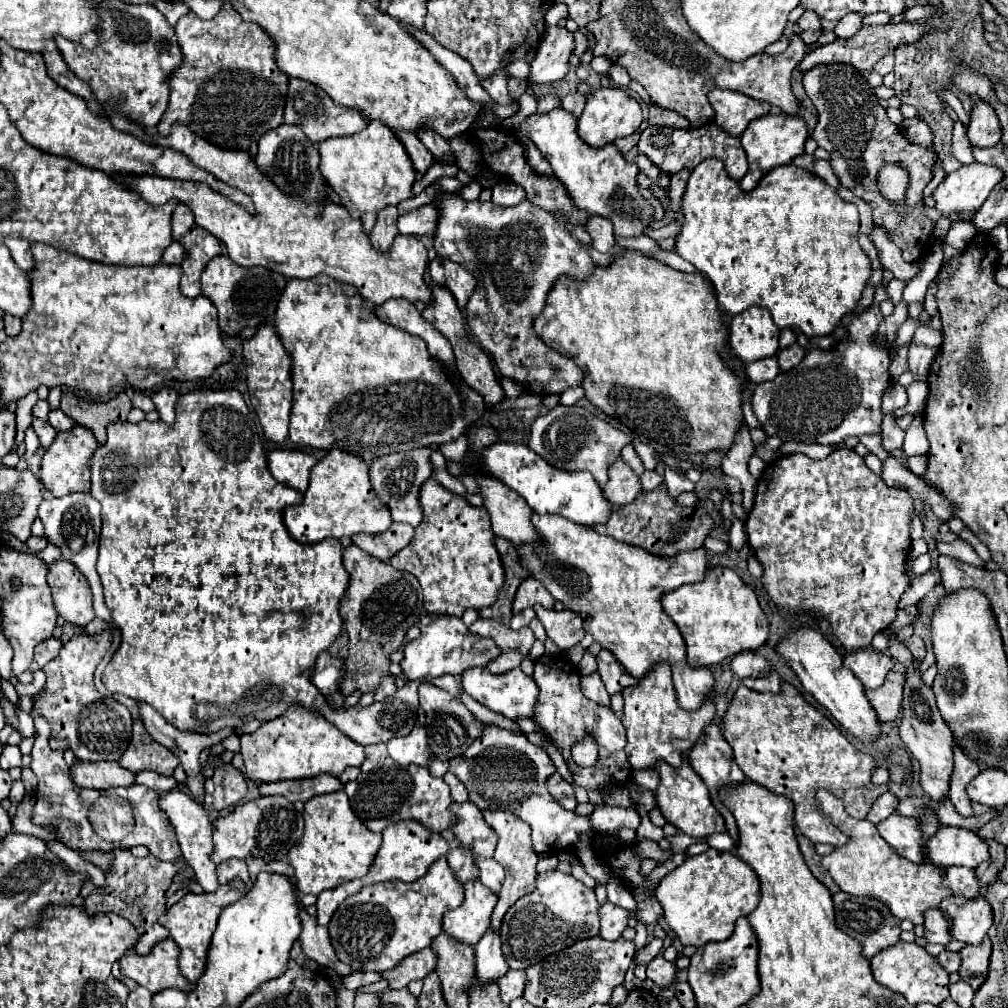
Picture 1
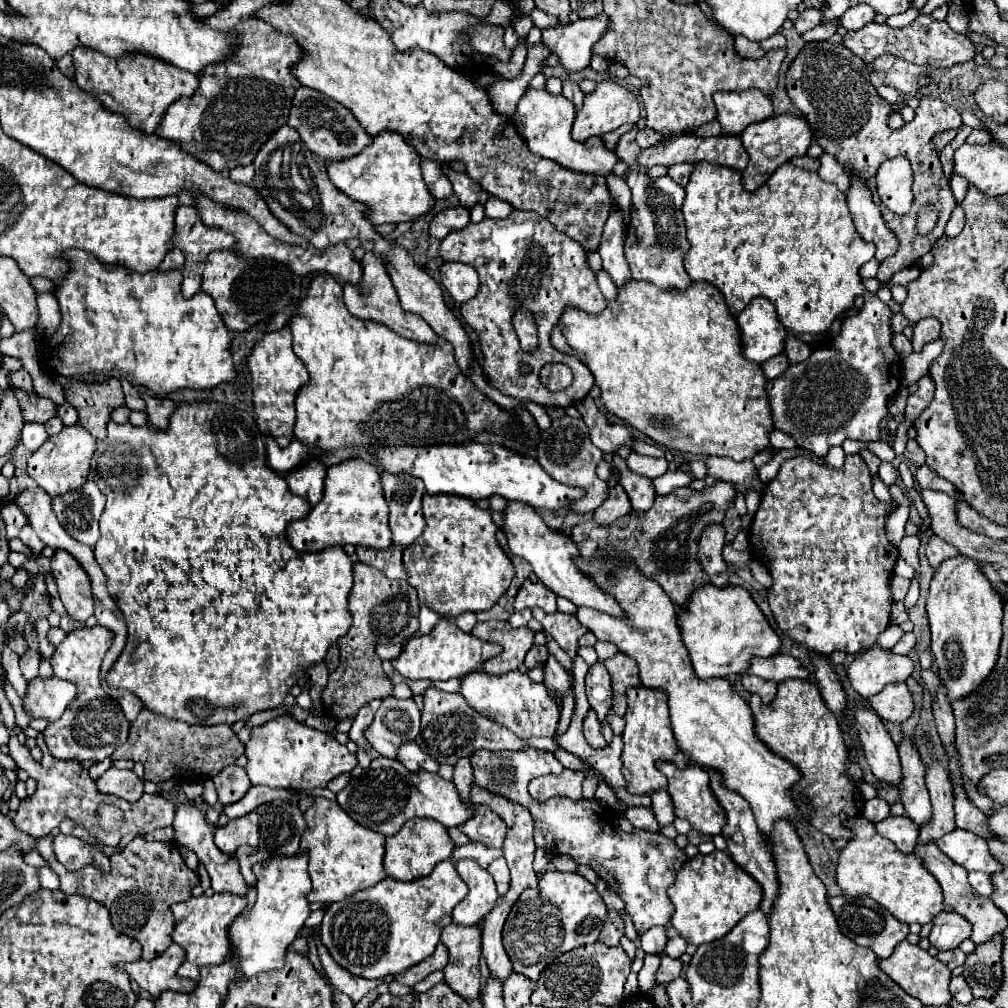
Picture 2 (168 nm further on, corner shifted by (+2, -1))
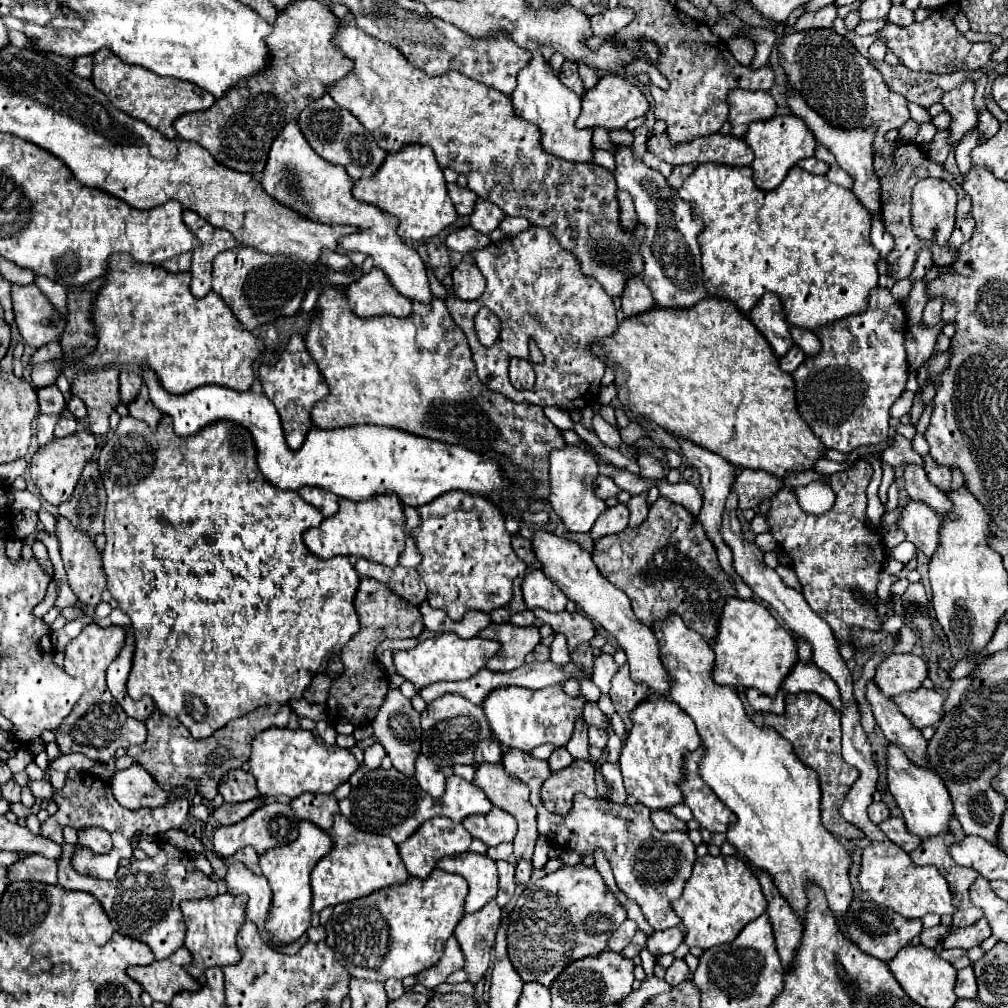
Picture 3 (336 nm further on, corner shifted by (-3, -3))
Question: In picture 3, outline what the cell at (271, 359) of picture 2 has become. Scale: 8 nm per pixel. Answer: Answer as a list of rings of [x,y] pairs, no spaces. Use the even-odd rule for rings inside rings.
[[[294,333],[290,337],[288,347],[280,353],[280,359],[274,365],[262,365],[260,367],[260,383],[262,383],[264,395],[278,409],[288,447],[290,449],[300,449],[300,445],[304,443],[306,433],[312,427],[310,411],[312,411],[314,403],[328,395],[328,385],[326,385],[324,377],[320,375],[316,363],[312,361],[312,357],[308,355],[308,351],[304,347],[304,339],[302,339],[300,333]]]

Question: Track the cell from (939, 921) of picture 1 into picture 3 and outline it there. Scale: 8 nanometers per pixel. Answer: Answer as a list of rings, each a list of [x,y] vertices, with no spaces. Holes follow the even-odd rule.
[[[978,919],[976,923],[968,925],[968,927],[960,927],[960,929],[952,929],[950,935],[944,939],[944,949],[954,949],[954,947],[960,947],[960,949],[970,949],[970,947],[976,947],[980,945],[984,939],[988,939],[992,935],[992,931],[988,929],[988,923],[986,919]]]

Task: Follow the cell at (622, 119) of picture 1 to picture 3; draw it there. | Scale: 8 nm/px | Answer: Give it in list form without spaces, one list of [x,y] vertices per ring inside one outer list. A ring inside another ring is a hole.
[[[608,73],[608,75],[600,77],[600,81],[598,81],[598,85],[594,89],[590,89],[590,91],[584,93],[584,97],[582,97],[582,113],[580,113],[578,121],[576,121],[576,127],[578,129],[604,127],[608,131],[612,131],[612,129],[624,129],[628,121],[646,115],[648,109],[650,109],[650,105],[648,105],[646,97],[642,95],[642,91],[636,85],[632,85],[624,77]]]

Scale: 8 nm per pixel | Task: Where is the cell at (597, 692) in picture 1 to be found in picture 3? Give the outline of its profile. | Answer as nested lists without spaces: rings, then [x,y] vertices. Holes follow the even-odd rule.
[[[602,653],[600,657],[594,659],[594,675],[592,675],[592,681],[602,691],[602,695],[608,695],[610,693],[610,683],[612,683],[612,677],[614,677],[616,671],[618,671],[618,665],[614,663],[612,655]]]

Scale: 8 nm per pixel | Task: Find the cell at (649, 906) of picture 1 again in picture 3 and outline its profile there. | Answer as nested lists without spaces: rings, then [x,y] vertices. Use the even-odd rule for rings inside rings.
[[[508,749],[502,753],[502,765],[508,775],[518,779],[530,789],[530,803],[538,809],[538,831],[558,849],[572,849],[578,855],[594,855],[596,849],[610,861],[616,885],[626,893],[628,899],[638,903],[644,919],[654,931],[664,931],[680,925],[680,917],[670,907],[670,899],[676,899],[686,881],[692,875],[696,861],[696,847],[684,831],[662,833],[650,821],[648,807],[636,803],[634,807],[618,805],[608,799],[590,799],[584,793],[576,795],[568,815],[556,815],[544,809],[540,803],[540,785],[552,775],[548,761],[534,759],[526,751]]]

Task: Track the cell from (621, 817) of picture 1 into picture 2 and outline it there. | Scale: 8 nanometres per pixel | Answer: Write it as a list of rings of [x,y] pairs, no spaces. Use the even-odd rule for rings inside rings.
[[[629,807],[627,811],[621,811],[621,817],[627,817],[635,829],[645,829],[645,831],[659,831],[661,829],[651,807]]]

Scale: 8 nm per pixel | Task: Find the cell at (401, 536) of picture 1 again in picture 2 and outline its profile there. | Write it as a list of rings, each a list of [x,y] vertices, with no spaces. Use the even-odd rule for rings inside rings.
[[[391,545],[385,551],[377,549],[367,549],[367,547],[357,547],[357,559],[361,563],[367,563],[375,569],[379,569],[387,579],[395,581],[407,581],[407,571],[403,569],[403,547]]]

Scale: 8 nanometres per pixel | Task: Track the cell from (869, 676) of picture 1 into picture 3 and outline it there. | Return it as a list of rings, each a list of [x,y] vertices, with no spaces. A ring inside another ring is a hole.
[[[892,653],[884,657],[876,667],[874,683],[878,685],[882,695],[894,697],[902,691],[918,689],[926,677],[928,677],[928,669],[922,657],[916,657],[912,653],[906,655]]]

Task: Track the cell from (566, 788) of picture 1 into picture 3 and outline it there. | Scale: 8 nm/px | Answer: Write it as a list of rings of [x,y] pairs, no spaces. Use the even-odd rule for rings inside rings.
[[[576,759],[570,767],[552,773],[540,789],[540,799],[548,811],[564,815],[572,807],[572,797],[576,793],[588,797],[596,795],[594,765],[590,761]]]

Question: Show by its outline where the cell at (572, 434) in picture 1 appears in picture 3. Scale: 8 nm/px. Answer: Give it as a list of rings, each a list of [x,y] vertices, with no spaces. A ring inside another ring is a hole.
[[[582,441],[582,445],[566,445],[550,451],[550,505],[570,531],[586,533],[592,529],[600,513],[606,511],[606,503],[594,493],[594,479],[598,471],[598,453]]]

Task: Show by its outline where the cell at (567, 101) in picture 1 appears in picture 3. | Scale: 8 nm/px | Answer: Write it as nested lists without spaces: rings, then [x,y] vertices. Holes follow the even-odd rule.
[[[564,61],[564,65],[562,65],[562,71],[558,73],[558,77],[560,77],[560,81],[568,87],[568,89],[572,89],[578,97],[582,97],[584,95],[584,83],[582,83],[582,79],[578,77],[578,69],[576,69],[576,63],[574,61]]]

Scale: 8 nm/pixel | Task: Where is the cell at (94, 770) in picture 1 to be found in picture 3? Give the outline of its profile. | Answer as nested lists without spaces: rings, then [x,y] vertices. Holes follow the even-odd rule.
[[[138,763],[124,771],[116,771],[110,787],[116,801],[120,801],[128,809],[158,807],[168,799],[168,793],[162,791],[152,775],[148,775],[148,771],[144,771],[144,767],[140,767]]]

